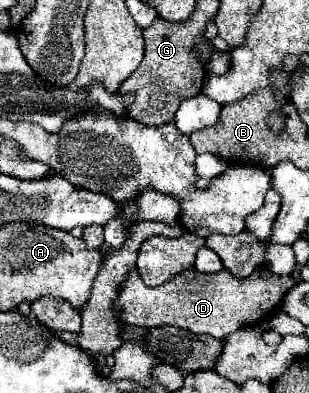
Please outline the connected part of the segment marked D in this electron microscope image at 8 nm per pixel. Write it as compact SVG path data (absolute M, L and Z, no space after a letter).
M257 266L247 278L235 278L225 268L215 274L201 274L195 268L189 268L161 286L149 288L143 284L137 268L133 268L117 292L115 314L125 324L147 328L177 326L195 334L211 334L225 340L231 332L267 318L281 304L285 292L293 284L291 276L277 276L267 266Z

